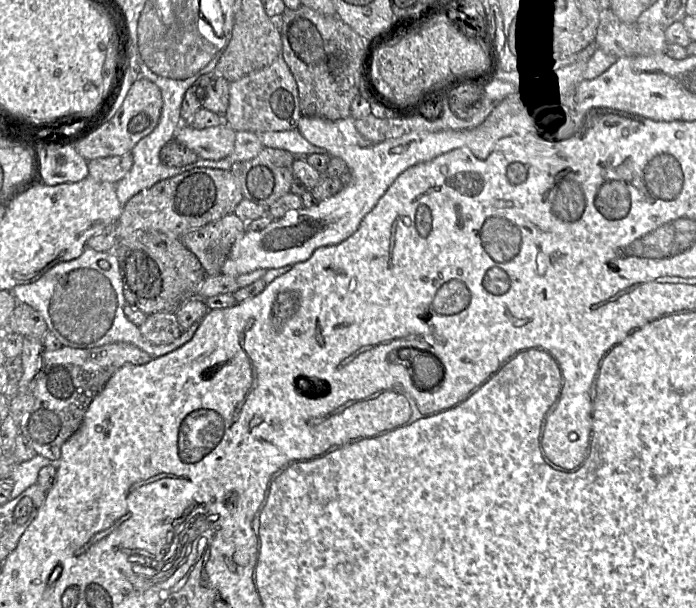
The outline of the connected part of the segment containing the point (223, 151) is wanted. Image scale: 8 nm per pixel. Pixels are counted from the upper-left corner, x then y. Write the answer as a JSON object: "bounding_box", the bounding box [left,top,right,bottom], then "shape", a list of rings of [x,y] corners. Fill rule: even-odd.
{"bounding_box":[174,123,236,160],"shape":[[[182,123],[174,139],[192,150],[200,159],[220,160],[234,149],[236,131],[228,125],[194,129]]]}

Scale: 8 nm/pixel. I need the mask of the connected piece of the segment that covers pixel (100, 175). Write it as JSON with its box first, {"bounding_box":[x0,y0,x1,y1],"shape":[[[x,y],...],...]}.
{"bounding_box":[88,153,132,183],"shape":[[[125,153],[120,156],[108,156],[89,160],[88,176],[96,181],[117,183],[131,169],[132,154]]]}

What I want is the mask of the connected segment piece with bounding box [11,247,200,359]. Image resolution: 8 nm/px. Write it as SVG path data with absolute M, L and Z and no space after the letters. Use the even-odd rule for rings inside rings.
M85 247L78 258L53 266L35 282L15 286L11 292L19 303L29 305L41 314L48 331L64 347L88 349L122 342L138 347L155 359L177 350L190 341L200 325L200 321L195 322L174 342L167 345L158 346L148 342L139 328L124 314L126 300L123 281L113 251L95 251ZM100 260L110 264L107 270L99 267Z

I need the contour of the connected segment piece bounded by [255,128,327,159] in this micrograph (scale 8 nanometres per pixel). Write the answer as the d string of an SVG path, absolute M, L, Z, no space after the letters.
M297 128L286 131L255 133L263 147L278 148L291 152L295 158L305 159L312 153L327 154L326 150L309 143Z

